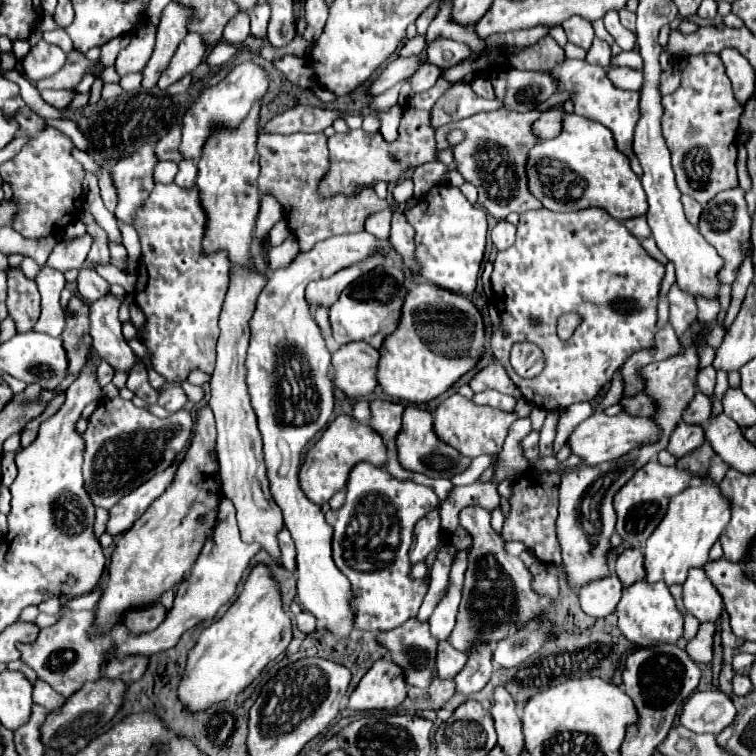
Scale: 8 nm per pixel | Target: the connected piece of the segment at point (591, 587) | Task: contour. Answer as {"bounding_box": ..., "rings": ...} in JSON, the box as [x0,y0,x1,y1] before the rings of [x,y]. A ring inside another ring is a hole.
{"bounding_box":[579,573,621,617],"rings":[[[611,573],[579,589],[581,609],[593,617],[607,617],[615,611],[615,605],[621,599],[619,595],[621,595],[621,581],[615,573]]]}

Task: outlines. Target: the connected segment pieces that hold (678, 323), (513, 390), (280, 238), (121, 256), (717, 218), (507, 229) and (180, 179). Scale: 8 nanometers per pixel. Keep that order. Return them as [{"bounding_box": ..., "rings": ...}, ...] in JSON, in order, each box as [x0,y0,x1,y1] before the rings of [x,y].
[{"bounding_box":[669,283,697,335],"rings":[[[673,283],[669,291],[669,321],[673,321],[677,335],[681,335],[695,319],[697,319],[695,297],[683,291],[677,283]]]},{"bounding_box":[471,363,521,397],"rings":[[[491,363],[485,369],[481,369],[473,379],[471,379],[471,389],[475,393],[485,391],[485,389],[495,389],[499,393],[507,393],[513,397],[521,397],[521,393],[517,391],[517,387],[513,385],[513,381],[509,379],[509,375],[505,373],[505,369],[499,363]]]},{"bounding_box":[269,221,287,247],"rings":[[[279,221],[279,223],[273,227],[271,235],[269,235],[269,245],[271,245],[271,247],[277,247],[277,245],[281,245],[285,239],[287,239],[287,225],[285,225],[285,221]]]},{"bounding_box":[109,243,127,271],"rings":[[[109,243],[109,249],[111,249],[111,263],[117,269],[125,271],[125,267],[127,267],[127,251],[125,251],[125,247],[117,245],[117,243]]]},{"bounding_box":[699,187,751,283],"rings":[[[733,187],[733,189],[717,193],[709,203],[705,203],[701,219],[699,219],[699,231],[707,239],[707,243],[717,249],[717,253],[723,259],[723,267],[717,273],[719,283],[733,283],[737,277],[737,269],[745,257],[749,237],[751,237],[751,217],[747,213],[745,191],[741,187]]]},{"bounding_box":[491,221,517,249],"rings":[[[499,221],[491,231],[491,239],[497,249],[507,249],[515,243],[515,233],[517,233],[515,225],[511,225],[509,221]]]},{"bounding_box":[175,159,197,187],"rings":[[[187,159],[187,161],[181,161],[179,163],[179,173],[177,173],[177,177],[175,177],[175,183],[179,185],[179,187],[193,187],[195,185],[195,175],[197,175],[197,165],[195,165],[195,161],[191,161],[191,159]]]}]

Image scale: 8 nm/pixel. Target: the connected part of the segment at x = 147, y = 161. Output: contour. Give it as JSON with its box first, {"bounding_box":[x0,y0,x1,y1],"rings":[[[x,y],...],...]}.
{"bounding_box":[111,143,157,225],"rings":[[[153,143],[143,145],[131,157],[119,161],[111,171],[115,177],[115,187],[119,191],[119,205],[115,209],[115,217],[121,223],[135,225],[135,215],[141,205],[147,201],[153,189],[153,165],[157,157],[153,153]]]}

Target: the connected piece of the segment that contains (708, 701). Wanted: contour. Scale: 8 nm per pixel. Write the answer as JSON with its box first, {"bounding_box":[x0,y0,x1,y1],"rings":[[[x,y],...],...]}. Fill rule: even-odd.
{"bounding_box":[679,691,735,735],"rings":[[[695,691],[683,705],[679,721],[695,733],[717,735],[729,727],[735,717],[735,705],[723,691]]]}

